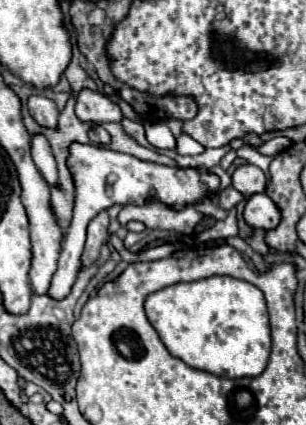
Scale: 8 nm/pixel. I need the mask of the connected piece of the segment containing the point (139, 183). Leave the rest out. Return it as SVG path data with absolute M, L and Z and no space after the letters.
M72 144L70 146L70 158L68 158L68 168L74 176L76 184L76 202L74 202L74 218L72 226L66 234L60 260L58 260L58 270L52 278L48 294L52 298L64 298L68 296L76 272L80 268L80 256L84 250L86 242L86 228L90 220L102 212L108 210L114 204L148 204L148 202L160 202L172 210L184 210L186 206L198 204L210 194L218 192L220 188L220 178L208 170L202 168L178 168L178 166L162 166L156 162L144 162L128 154L112 152L108 148L98 148L92 144Z

